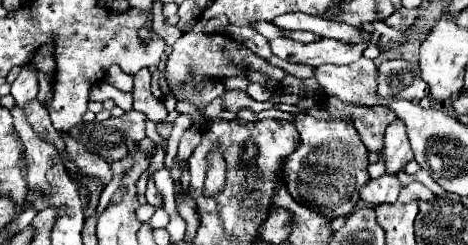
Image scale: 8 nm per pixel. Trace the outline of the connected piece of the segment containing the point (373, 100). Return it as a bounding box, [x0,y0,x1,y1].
[315,57,381,107]

